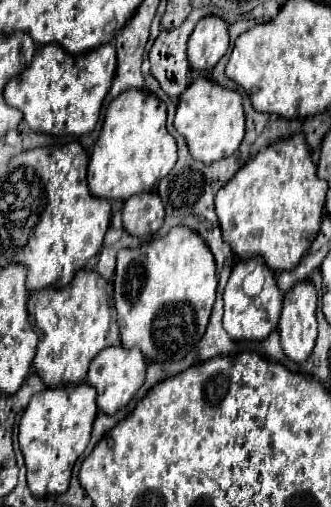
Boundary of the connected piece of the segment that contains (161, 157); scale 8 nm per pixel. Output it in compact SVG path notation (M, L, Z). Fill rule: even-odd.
M123 91L107 107L101 135L89 159L91 195L125 201L139 191L151 191L177 163L175 139L165 127L165 103L149 91Z

